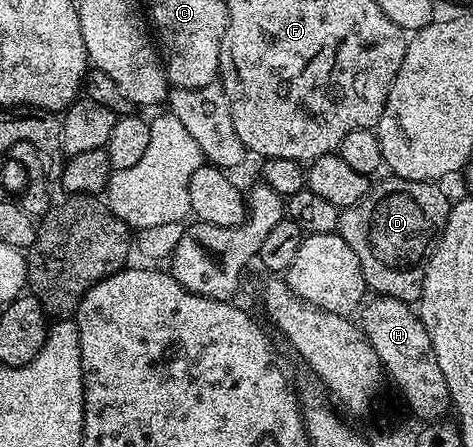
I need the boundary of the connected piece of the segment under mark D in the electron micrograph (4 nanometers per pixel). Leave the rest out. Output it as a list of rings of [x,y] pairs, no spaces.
[[[391,176],[389,180],[382,181],[379,185],[377,182],[363,201],[341,210],[336,232],[342,236],[344,243],[348,243],[348,247],[352,247],[352,251],[356,251],[356,259],[360,259],[360,271],[371,294],[414,303],[422,296],[426,263],[430,260],[430,254],[442,230],[446,228],[452,201],[438,190],[437,184],[429,181],[409,181],[395,176]]]

